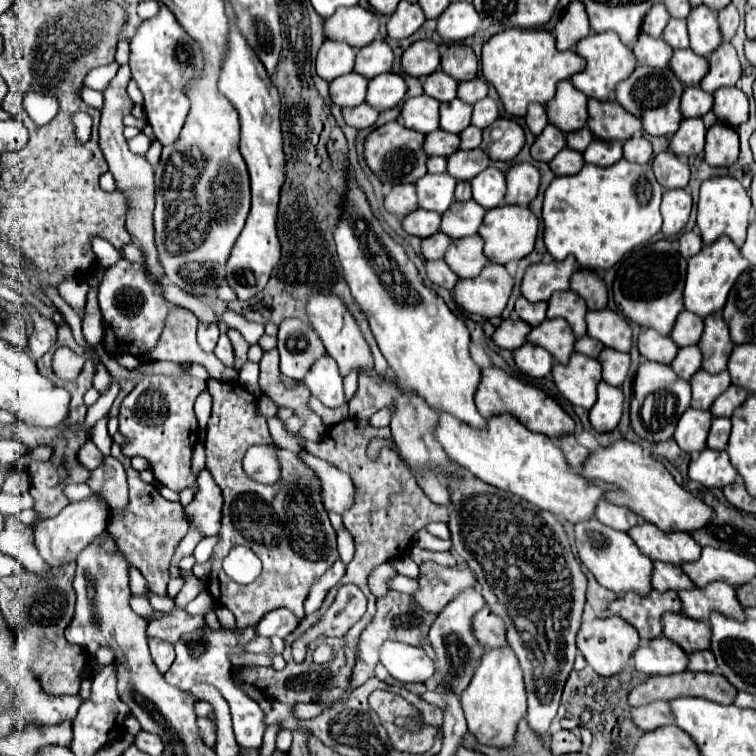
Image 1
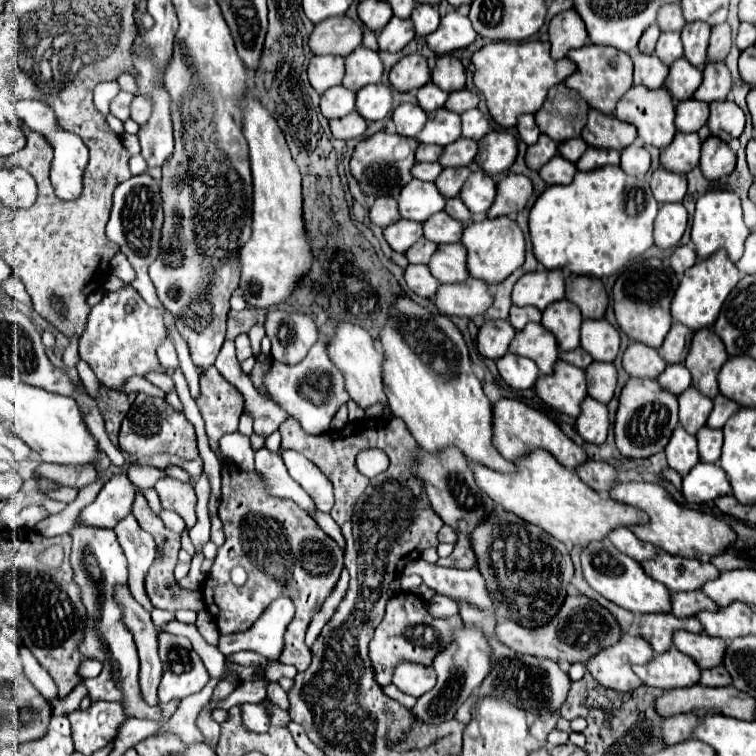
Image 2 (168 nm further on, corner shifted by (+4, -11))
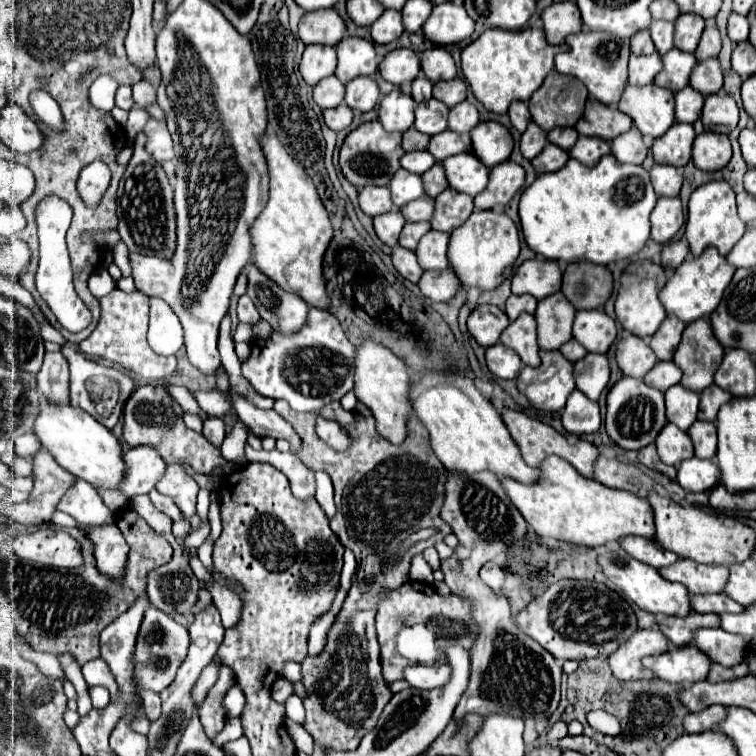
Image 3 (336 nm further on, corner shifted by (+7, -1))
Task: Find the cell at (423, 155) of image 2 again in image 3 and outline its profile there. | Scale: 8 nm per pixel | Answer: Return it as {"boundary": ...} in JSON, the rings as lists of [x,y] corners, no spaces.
{"boundary":[[[413,127],[403,133],[401,147],[405,151],[423,151],[423,149],[427,149],[427,145],[429,145],[429,135],[423,135],[417,129],[413,129]]]}

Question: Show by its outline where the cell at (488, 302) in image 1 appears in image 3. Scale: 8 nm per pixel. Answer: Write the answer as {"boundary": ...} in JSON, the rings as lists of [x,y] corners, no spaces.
{"boundary":[[[451,269],[423,271],[423,277],[419,279],[417,285],[419,285],[421,293],[433,301],[449,301],[461,287],[457,275]]]}

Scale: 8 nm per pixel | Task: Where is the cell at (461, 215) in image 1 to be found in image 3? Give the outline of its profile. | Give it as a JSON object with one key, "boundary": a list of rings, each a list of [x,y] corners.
{"boundary":[[[425,195],[419,201],[411,201],[411,205],[405,205],[401,211],[403,211],[405,221],[411,221],[411,223],[413,221],[431,221],[433,205],[435,205],[435,201]]]}

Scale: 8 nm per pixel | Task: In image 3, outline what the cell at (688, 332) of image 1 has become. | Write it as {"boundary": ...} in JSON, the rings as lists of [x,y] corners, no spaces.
{"boundary":[[[675,315],[665,317],[661,327],[649,341],[649,345],[651,345],[651,349],[655,349],[655,355],[659,357],[659,361],[673,359],[673,353],[681,341],[683,329],[685,329],[685,323],[679,317],[675,317]]]}

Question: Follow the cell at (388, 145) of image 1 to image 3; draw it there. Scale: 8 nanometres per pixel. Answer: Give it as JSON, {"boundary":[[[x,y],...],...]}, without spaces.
{"boundary":[[[371,121],[371,123],[359,125],[355,131],[351,131],[345,137],[341,155],[339,155],[339,165],[347,181],[357,189],[365,185],[389,185],[395,171],[401,169],[399,159],[403,153],[405,151],[401,149],[401,133],[389,133],[383,129],[379,121]]]}

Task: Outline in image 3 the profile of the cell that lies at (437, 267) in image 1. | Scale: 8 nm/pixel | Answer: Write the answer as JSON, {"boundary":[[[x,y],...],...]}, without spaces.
{"boundary":[[[395,245],[395,247],[393,247],[393,253],[391,253],[391,259],[393,259],[395,269],[397,269],[405,279],[409,279],[411,283],[417,283],[417,281],[419,281],[423,269],[419,267],[417,257],[415,257],[413,251],[407,251],[407,249],[403,249],[401,245]]]}

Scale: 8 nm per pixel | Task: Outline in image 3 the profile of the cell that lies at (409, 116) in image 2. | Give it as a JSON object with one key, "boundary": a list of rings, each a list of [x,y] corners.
{"boundary":[[[395,89],[389,95],[385,95],[379,105],[379,123],[387,131],[403,133],[413,125],[415,105],[417,103],[413,101],[411,95],[405,95],[399,89]]]}

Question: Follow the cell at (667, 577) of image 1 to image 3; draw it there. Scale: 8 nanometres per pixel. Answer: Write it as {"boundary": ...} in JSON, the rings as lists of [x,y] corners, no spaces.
{"boundary":[[[725,593],[719,595],[693,595],[691,605],[697,613],[741,613],[743,605],[727,597]]]}

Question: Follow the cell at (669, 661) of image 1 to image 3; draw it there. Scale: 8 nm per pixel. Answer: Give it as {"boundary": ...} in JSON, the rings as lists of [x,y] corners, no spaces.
{"boundary":[[[695,645],[671,647],[667,653],[645,659],[645,663],[659,679],[683,685],[705,681],[711,667],[711,659]]]}

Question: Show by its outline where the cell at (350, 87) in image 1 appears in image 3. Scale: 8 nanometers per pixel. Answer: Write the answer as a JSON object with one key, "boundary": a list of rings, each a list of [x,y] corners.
{"boundary":[[[335,75],[321,79],[313,87],[313,101],[321,109],[329,109],[329,107],[341,105],[343,103],[343,97],[345,97],[345,85]]]}

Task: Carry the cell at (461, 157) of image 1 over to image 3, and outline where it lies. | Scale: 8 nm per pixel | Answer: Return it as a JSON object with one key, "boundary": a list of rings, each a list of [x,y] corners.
{"boundary":[[[439,163],[433,165],[429,171],[425,171],[425,175],[423,175],[423,187],[427,189],[429,197],[437,197],[441,191],[445,191],[449,187],[447,177],[443,173],[443,167]]]}

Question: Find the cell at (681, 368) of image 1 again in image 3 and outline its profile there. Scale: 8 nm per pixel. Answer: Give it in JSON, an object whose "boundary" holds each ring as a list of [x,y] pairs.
{"boundary":[[[659,361],[655,365],[655,369],[651,369],[645,379],[647,385],[659,389],[659,391],[667,391],[669,387],[677,385],[681,381],[681,369],[673,363],[673,361]]]}

